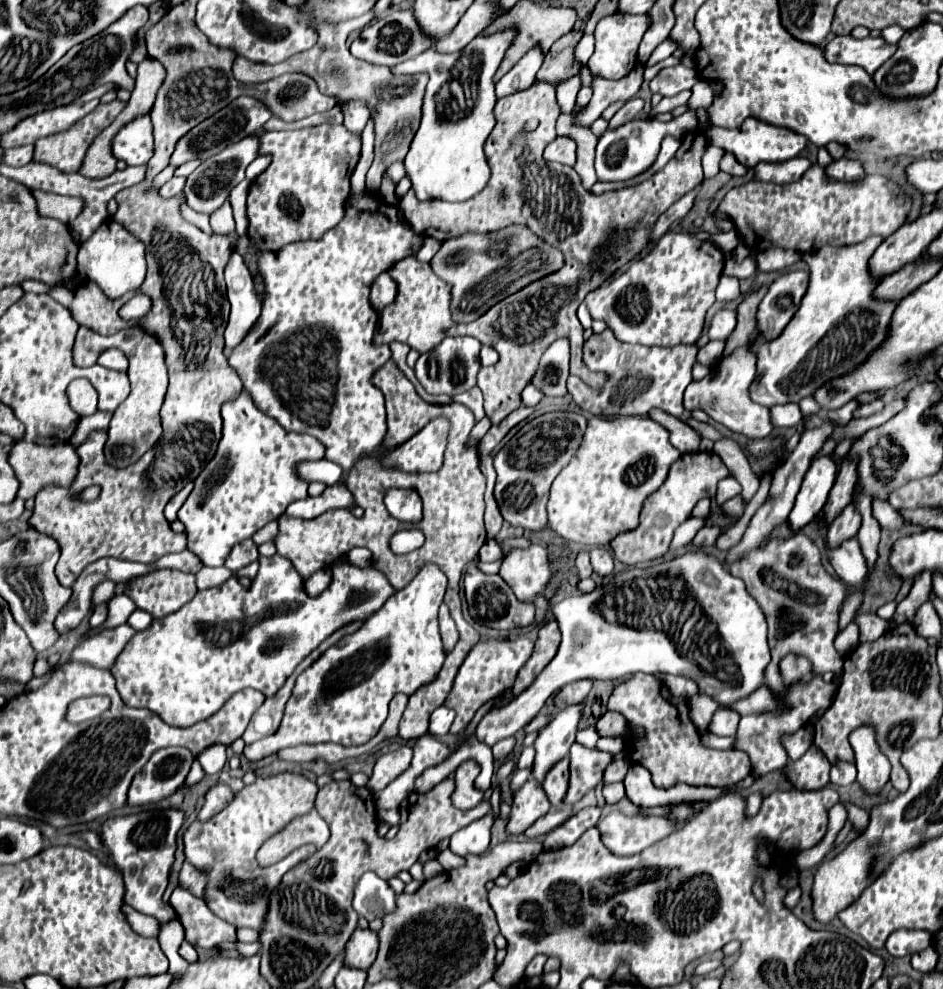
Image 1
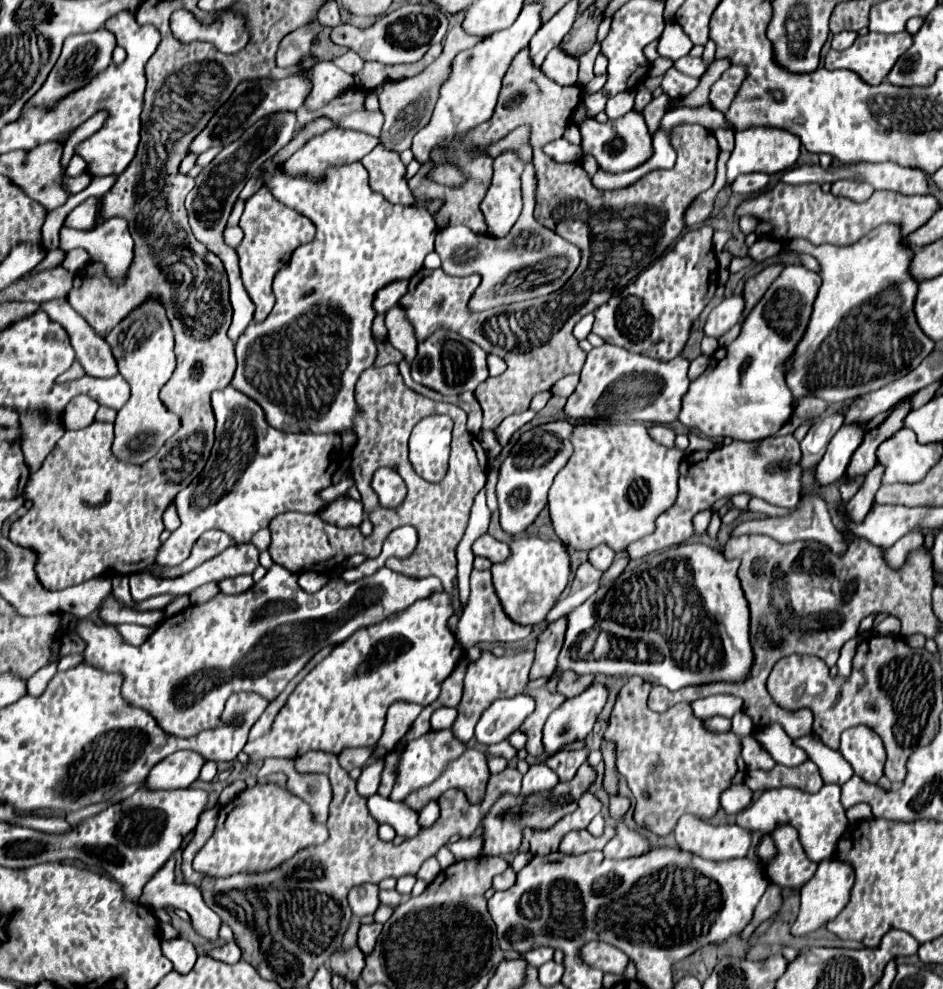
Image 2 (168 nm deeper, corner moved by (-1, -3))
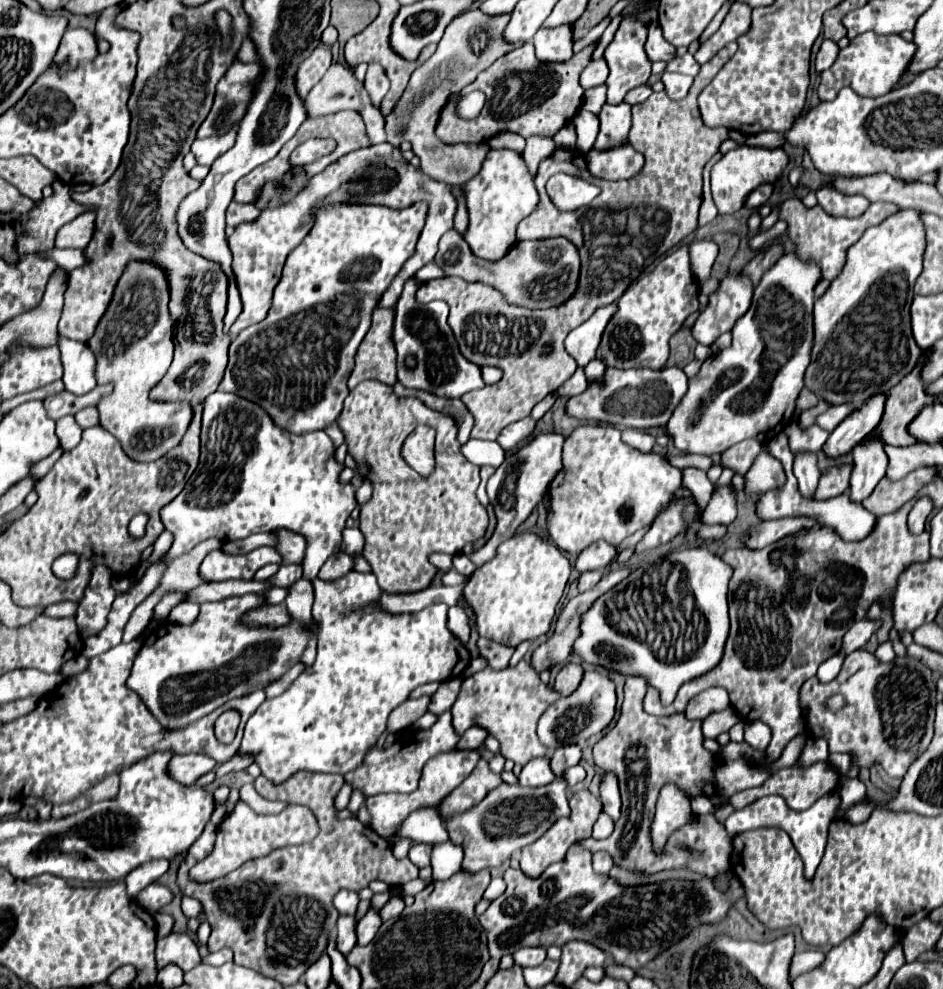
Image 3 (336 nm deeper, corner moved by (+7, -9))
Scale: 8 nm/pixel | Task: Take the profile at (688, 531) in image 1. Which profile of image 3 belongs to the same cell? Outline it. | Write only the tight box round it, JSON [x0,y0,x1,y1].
[682,467,714,522]

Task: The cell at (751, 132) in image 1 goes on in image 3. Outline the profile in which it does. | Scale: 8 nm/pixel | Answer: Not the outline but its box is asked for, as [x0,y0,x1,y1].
[712,145,788,213]

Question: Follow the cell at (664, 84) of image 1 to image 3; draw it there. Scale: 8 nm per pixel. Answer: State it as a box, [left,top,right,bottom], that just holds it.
[662,71,694,99]

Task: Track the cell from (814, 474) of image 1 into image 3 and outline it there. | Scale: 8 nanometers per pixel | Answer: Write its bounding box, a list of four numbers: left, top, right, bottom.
[824,395,886,457]

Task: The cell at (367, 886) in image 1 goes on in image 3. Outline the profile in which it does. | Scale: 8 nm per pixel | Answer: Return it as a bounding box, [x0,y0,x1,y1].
[334,891,358,915]

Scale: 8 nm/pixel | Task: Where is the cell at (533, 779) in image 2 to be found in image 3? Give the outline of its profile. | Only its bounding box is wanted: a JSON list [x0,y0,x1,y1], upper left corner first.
[518,757,556,787]

